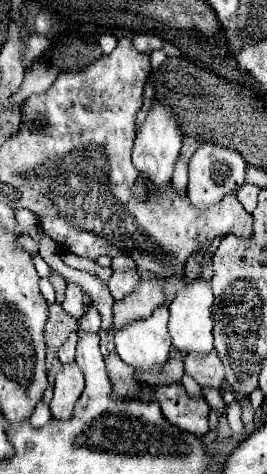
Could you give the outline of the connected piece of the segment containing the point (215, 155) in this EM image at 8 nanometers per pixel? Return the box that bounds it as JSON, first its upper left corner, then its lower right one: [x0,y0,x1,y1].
[187,144,247,210]

